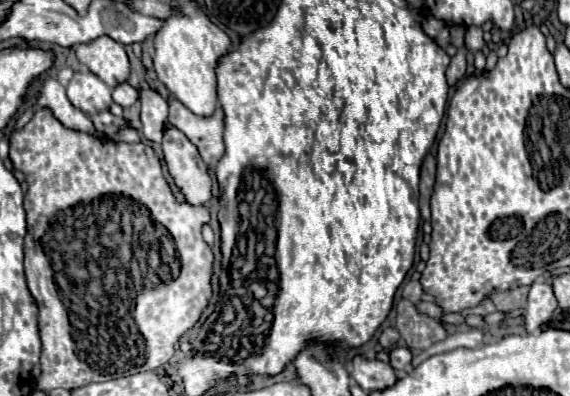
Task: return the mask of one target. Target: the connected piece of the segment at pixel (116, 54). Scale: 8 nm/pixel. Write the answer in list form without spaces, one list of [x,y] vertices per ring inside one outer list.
[[[103,36],[91,44],[75,46],[77,58],[85,64],[95,76],[99,76],[109,88],[115,88],[129,80],[129,58],[125,48],[119,46],[115,40]]]

